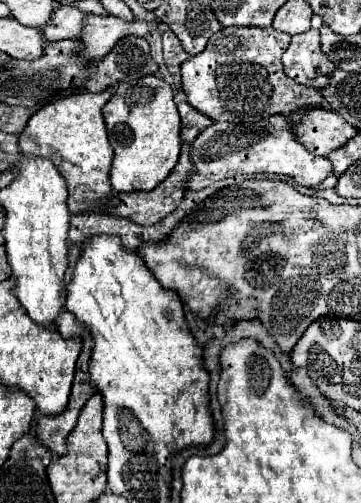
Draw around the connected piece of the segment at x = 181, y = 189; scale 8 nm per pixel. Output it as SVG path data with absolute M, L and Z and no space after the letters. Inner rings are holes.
M184 142L184 144L182 144L182 152L180 152L178 164L176 164L174 170L170 172L170 176L168 176L162 184L158 184L154 190L150 190L150 192L116 194L116 196L112 196L112 198L106 202L106 206L108 206L114 214L124 216L124 218L132 218L134 222L138 222L138 224L142 224L142 226L152 226L152 224L160 222L162 218L166 218L166 214L174 212L174 210L182 204L182 198L184 198L184 192L186 192L188 178L192 176L192 170L194 170L192 160L190 160L190 150L192 150L190 142Z

